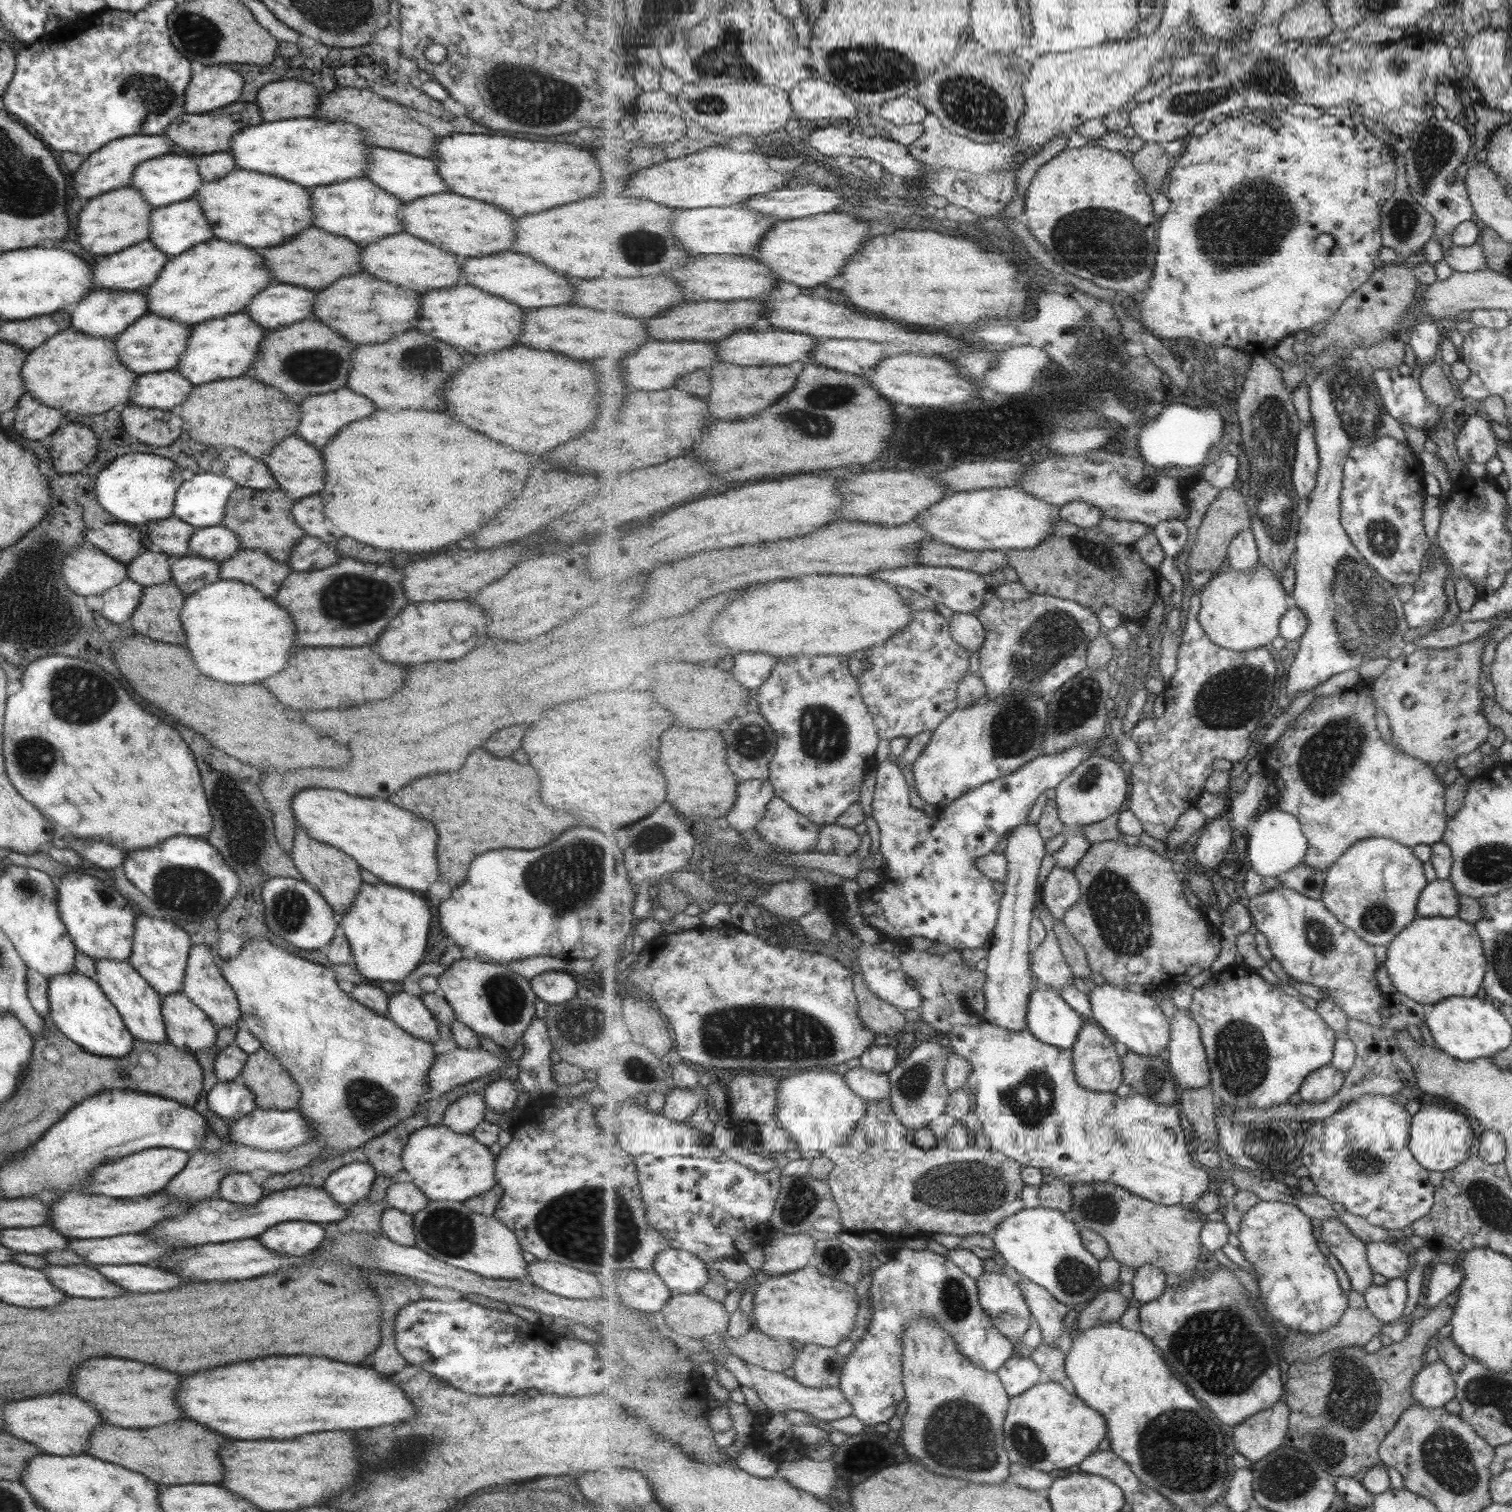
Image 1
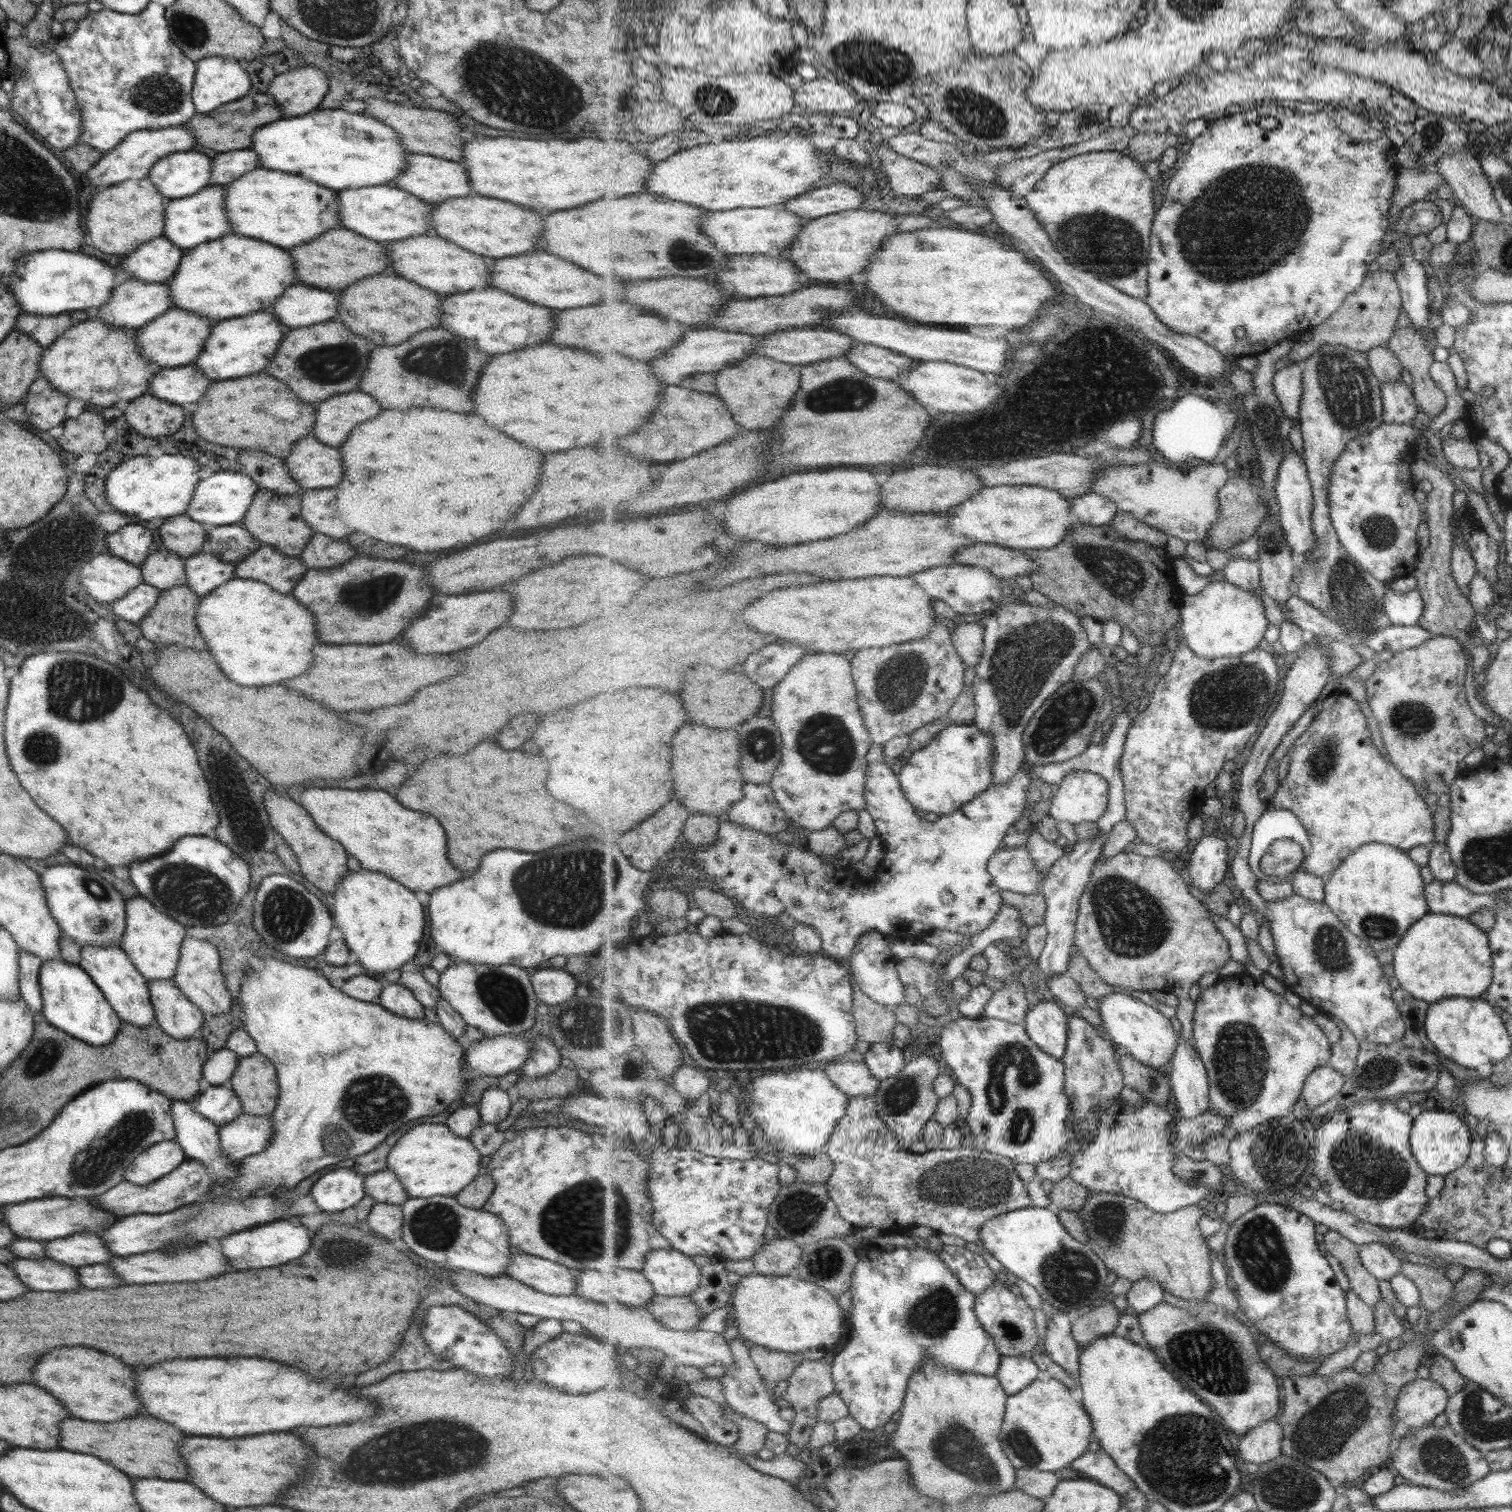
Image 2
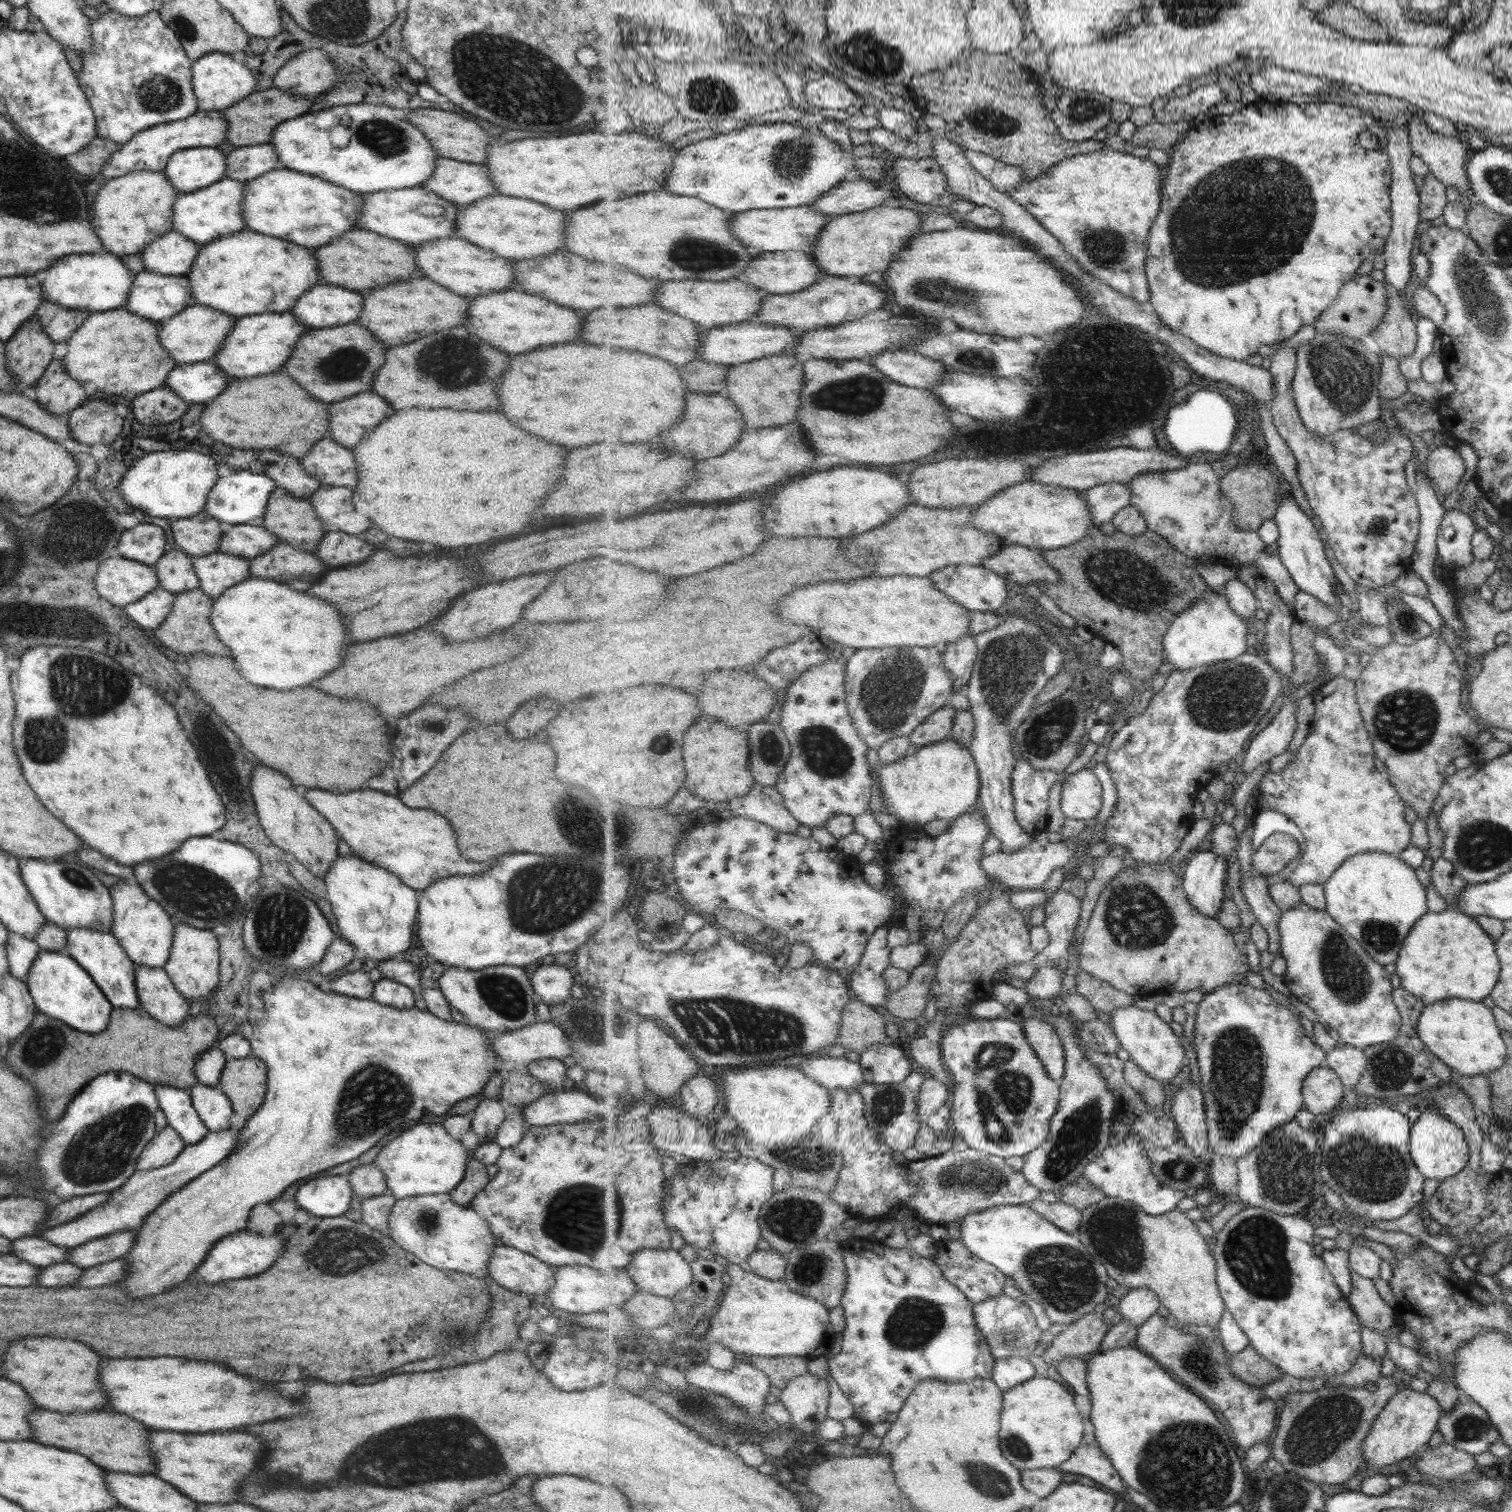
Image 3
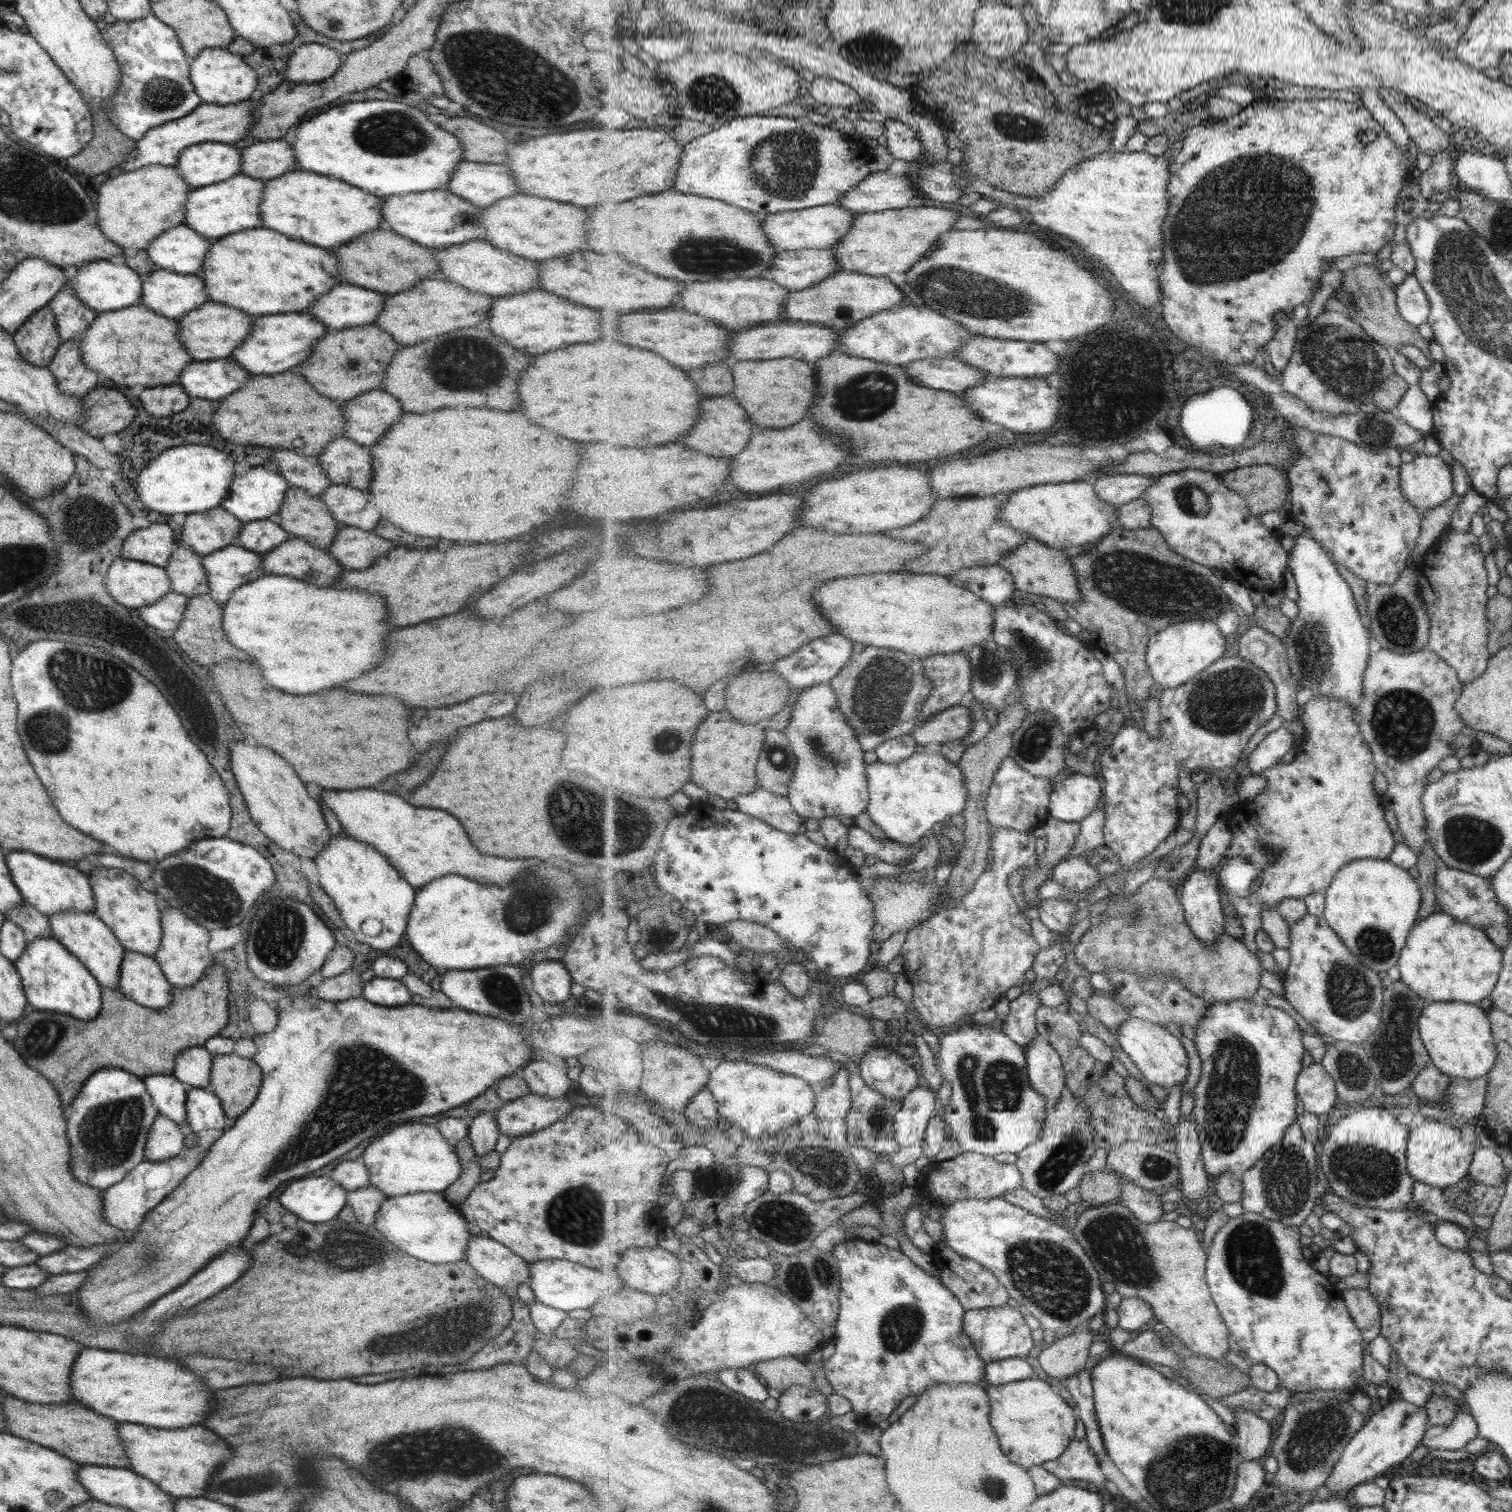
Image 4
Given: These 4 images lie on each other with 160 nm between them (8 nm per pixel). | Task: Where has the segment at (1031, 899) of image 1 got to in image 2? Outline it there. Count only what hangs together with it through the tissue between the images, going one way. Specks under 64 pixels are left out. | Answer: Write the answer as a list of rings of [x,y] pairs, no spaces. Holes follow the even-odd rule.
[[[1018,976],[1003,980],[1004,988],[994,991],[994,995],[987,1001],[984,1016],[992,1019],[1007,1020],[1015,1024],[1024,1024],[1027,1013],[1034,1002],[1025,993],[1027,990],[1017,981]]]

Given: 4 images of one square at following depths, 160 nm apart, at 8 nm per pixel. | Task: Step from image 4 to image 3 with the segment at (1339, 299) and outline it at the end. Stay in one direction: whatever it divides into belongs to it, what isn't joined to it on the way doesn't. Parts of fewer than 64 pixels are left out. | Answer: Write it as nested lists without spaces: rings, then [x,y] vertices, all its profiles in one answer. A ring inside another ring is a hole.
[[[1387,281],[1388,309],[1384,321],[1375,327],[1372,338],[1376,341],[1382,354],[1391,355],[1396,360],[1412,358],[1415,348],[1415,328],[1409,320],[1409,312],[1401,304],[1400,294]]]

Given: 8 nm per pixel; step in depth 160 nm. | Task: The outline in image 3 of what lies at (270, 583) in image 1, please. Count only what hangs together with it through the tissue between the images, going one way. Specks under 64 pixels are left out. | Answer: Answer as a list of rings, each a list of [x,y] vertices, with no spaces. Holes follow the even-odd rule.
[[[277,542],[263,556],[249,559],[248,563],[251,576],[287,584],[299,592],[311,588],[311,584],[315,584],[315,580],[329,570],[315,556],[285,542]]]

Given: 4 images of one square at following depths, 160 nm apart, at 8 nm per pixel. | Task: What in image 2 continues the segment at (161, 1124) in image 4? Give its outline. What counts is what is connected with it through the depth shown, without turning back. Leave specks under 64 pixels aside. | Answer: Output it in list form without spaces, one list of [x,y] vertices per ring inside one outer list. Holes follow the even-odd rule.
[[[165,1140],[143,1150],[127,1166],[124,1180],[134,1185],[144,1185],[169,1174],[187,1160],[174,1140]]]

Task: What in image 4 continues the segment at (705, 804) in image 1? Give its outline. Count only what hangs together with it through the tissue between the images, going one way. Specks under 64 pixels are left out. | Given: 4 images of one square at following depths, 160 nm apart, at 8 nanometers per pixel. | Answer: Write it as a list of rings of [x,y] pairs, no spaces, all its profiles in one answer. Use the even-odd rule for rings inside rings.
[[[726,708],[711,712],[699,728],[693,746],[693,782],[725,800],[734,800],[759,788],[757,768],[765,746],[765,730],[761,726],[735,722],[728,712]]]

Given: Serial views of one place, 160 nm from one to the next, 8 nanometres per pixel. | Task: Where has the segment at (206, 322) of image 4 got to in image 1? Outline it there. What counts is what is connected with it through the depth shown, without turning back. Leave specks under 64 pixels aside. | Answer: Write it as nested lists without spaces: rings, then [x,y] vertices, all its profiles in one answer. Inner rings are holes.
[[[143,315],[114,338],[114,347],[120,363],[136,375],[148,372],[173,370],[184,353],[190,325],[161,318],[157,315]]]

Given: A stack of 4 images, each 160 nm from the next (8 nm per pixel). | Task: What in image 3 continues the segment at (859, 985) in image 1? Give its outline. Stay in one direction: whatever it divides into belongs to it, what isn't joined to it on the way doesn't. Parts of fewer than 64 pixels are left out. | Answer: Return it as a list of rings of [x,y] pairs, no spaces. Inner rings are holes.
[[[853,997],[844,1008],[838,1044],[861,1054],[873,1043],[888,1042],[885,1020],[873,1006]]]

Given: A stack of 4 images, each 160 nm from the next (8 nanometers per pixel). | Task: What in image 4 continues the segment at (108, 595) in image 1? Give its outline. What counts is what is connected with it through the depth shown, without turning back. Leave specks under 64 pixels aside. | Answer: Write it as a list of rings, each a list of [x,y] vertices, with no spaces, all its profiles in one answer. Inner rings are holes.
[[[169,591],[161,600],[155,604],[141,606],[139,616],[153,628],[163,630],[163,634],[168,636],[179,627],[179,621],[183,617],[183,610],[187,605],[187,597],[182,594]]]

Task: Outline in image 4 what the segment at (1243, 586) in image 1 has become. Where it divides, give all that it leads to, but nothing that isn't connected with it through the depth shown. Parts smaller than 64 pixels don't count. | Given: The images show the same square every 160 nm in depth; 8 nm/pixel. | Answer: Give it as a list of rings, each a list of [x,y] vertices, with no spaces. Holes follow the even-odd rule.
[[[1191,620],[1171,624],[1166,630],[1154,635],[1150,640],[1147,650],[1147,663],[1151,666],[1151,675],[1155,677],[1157,691],[1162,688],[1178,688],[1190,683],[1202,671],[1210,668],[1216,660],[1228,656],[1234,652],[1235,647],[1225,648],[1223,630],[1219,629],[1216,620]]]

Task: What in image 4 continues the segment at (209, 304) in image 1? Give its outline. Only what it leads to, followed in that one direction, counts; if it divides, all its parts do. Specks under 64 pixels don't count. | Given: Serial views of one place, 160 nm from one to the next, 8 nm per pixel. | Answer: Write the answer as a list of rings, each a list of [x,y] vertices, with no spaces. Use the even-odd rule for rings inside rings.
[[[258,226],[210,241],[199,277],[204,282],[209,301],[237,308],[253,316],[303,313],[319,296],[323,296],[323,292],[329,292],[335,284],[339,284],[339,270],[335,268],[335,258],[327,250],[301,244],[279,232],[271,232]]]

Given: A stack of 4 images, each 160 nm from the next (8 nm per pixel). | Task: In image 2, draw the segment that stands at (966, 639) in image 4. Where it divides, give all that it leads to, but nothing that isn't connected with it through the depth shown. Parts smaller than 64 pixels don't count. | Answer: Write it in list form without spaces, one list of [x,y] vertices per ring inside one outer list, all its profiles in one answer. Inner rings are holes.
[[[869,576],[857,579],[839,579],[839,582],[823,580],[819,584],[809,584],[801,588],[773,590],[771,594],[753,602],[743,620],[757,632],[775,634],[779,638],[797,642],[807,653],[838,653],[848,650],[855,652],[867,648],[884,648],[925,639],[934,631],[938,616],[935,614],[933,597],[929,596],[913,577]]]

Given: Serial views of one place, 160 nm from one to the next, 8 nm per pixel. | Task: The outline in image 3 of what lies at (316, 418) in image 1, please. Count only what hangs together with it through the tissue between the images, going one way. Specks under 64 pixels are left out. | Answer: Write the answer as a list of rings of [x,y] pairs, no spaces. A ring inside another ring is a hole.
[[[365,392],[369,396],[357,394],[349,400],[341,400],[331,406],[331,430],[327,438],[334,440],[337,444],[351,449],[351,446],[359,444],[363,434],[371,430],[375,424],[379,424],[383,418],[387,418],[393,408],[385,404],[383,398]]]

